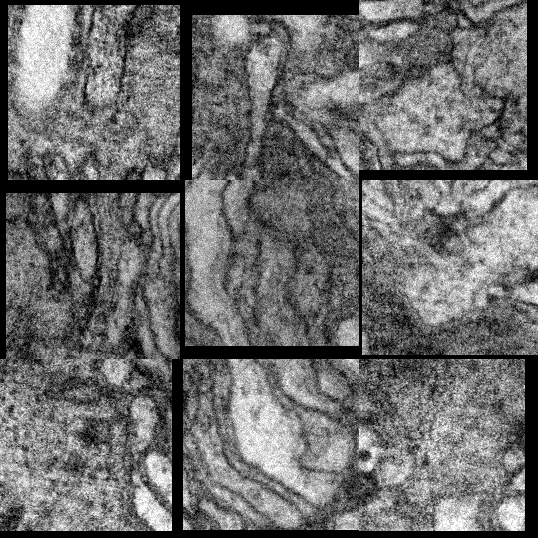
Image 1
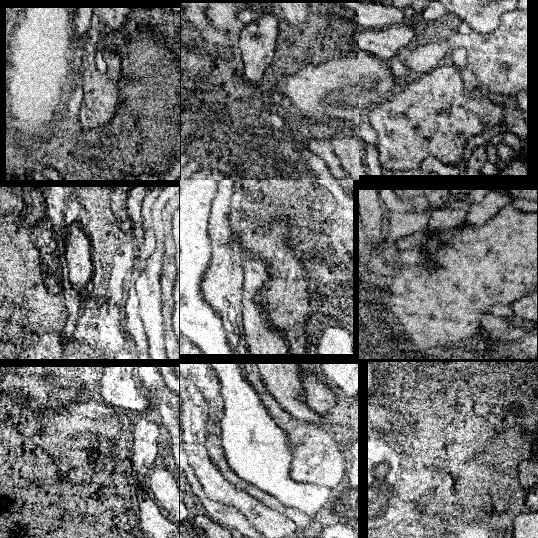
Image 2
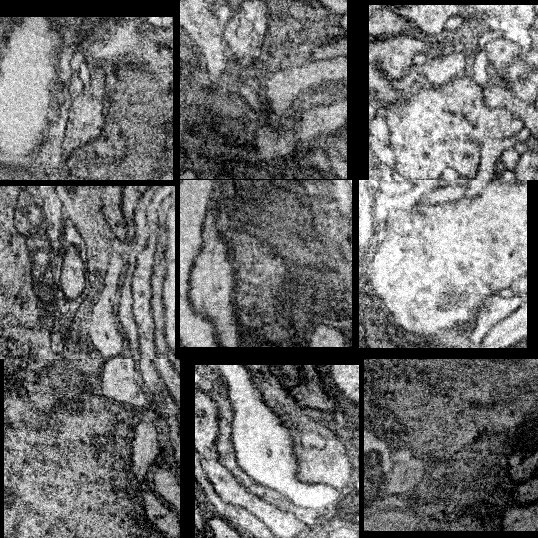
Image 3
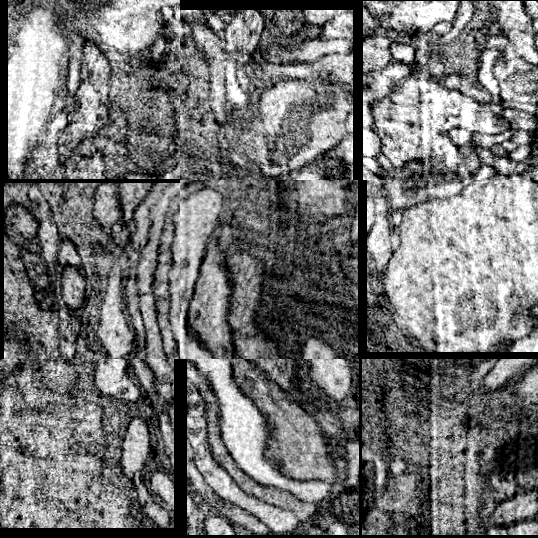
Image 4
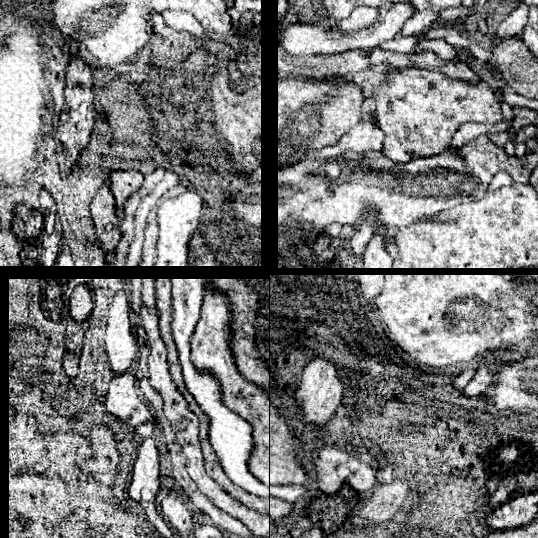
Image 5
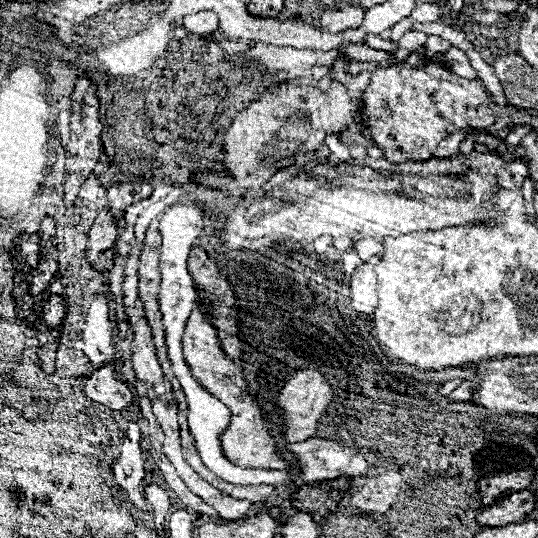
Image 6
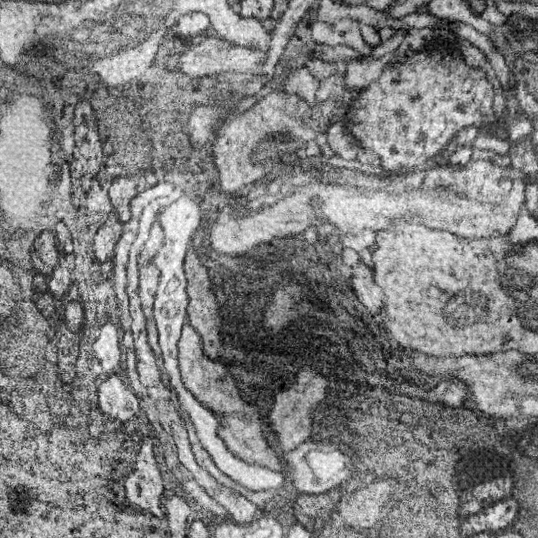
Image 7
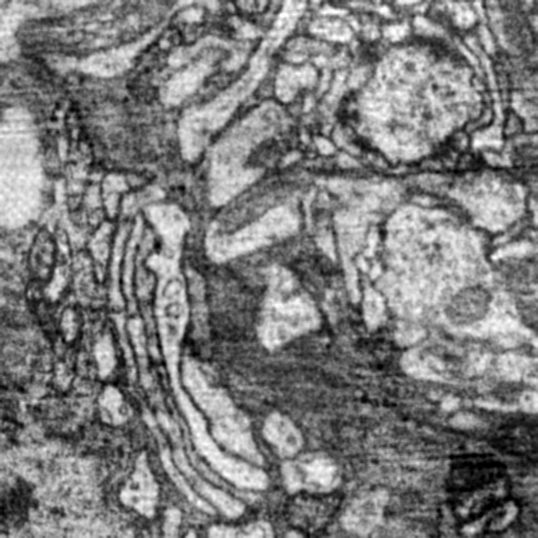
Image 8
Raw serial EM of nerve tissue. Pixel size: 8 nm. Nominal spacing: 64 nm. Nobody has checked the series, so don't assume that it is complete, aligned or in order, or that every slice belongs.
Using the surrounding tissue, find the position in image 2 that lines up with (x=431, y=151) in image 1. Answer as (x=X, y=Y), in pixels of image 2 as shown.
(x=431, y=156)

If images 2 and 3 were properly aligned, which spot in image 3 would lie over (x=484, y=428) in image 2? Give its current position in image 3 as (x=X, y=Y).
(x=480, y=417)

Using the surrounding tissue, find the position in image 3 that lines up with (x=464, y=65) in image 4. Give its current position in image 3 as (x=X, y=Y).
(x=470, y=60)

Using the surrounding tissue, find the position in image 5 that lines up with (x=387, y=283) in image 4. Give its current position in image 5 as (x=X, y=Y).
(x=381, y=297)

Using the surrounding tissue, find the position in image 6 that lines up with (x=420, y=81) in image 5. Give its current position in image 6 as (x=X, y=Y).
(x=413, y=82)

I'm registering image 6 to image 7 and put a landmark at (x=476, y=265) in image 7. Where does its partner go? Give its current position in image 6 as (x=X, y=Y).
(x=476, y=264)

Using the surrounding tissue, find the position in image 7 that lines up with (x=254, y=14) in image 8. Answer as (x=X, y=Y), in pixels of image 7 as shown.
(x=256, y=17)

